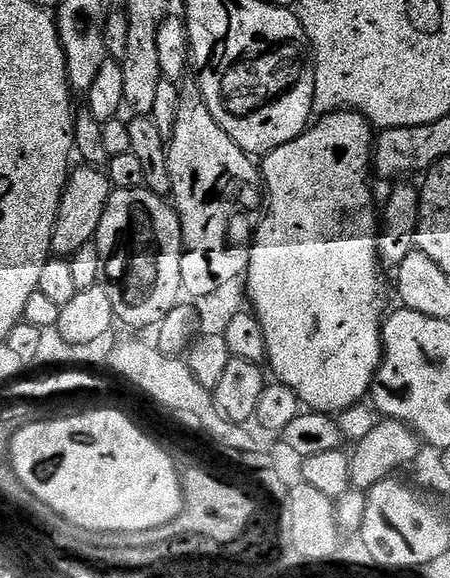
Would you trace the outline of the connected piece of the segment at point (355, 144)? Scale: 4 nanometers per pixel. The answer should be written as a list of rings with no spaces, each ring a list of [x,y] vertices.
[[[337,110],[334,114],[318,117],[291,144],[283,144],[283,148],[275,148],[275,152],[264,155],[259,169],[263,179],[264,189],[267,191],[267,209],[265,219],[257,230],[257,239],[253,247],[248,247],[249,269],[249,298],[253,301],[252,313],[256,314],[259,324],[263,324],[263,334],[267,336],[269,352],[268,369],[273,369],[272,377],[282,382],[310,411],[320,414],[340,416],[344,410],[364,403],[367,395],[372,391],[373,381],[377,370],[381,366],[383,345],[381,343],[381,328],[386,317],[385,310],[385,278],[381,257],[377,251],[377,235],[379,233],[379,214],[373,211],[373,190],[369,187],[371,179],[371,151],[375,145],[375,130],[370,122],[355,110]]]

